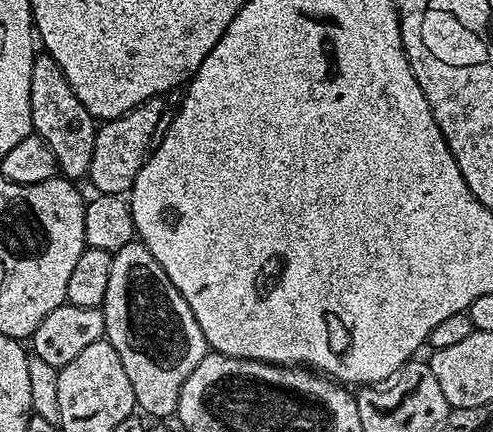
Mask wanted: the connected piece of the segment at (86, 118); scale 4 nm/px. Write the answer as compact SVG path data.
M38 54L32 66L32 90L30 91L32 129L44 142L58 163L58 171L65 179L78 182L90 171L92 146L96 142L96 117L76 98L64 70L51 56Z

